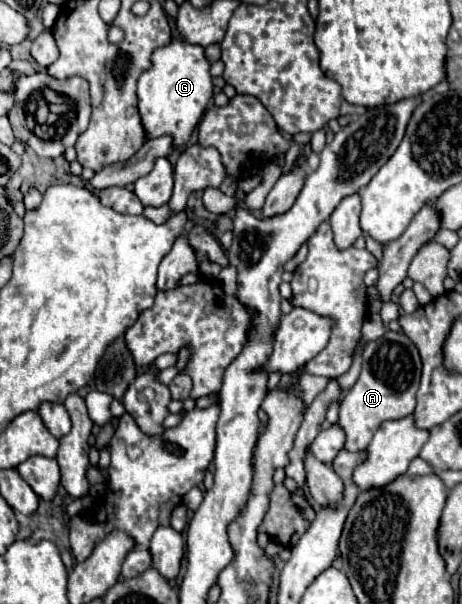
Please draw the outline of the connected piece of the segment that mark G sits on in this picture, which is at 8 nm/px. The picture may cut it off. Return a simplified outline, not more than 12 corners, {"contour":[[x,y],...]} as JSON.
{"contour":[[172,39],[138,79],[148,137],[186,145],[214,95],[204,47]]}

